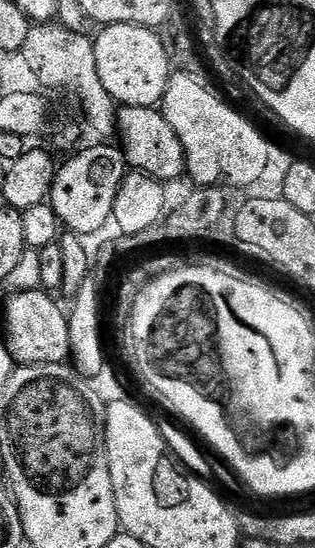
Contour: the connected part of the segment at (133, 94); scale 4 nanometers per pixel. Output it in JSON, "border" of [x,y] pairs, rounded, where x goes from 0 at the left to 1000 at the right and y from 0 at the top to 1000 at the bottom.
{"border":[[[340,44],[295,73],[317,148],[375,192],[498,197],[543,137],[517,80],[483,51],[438,44]]]}

